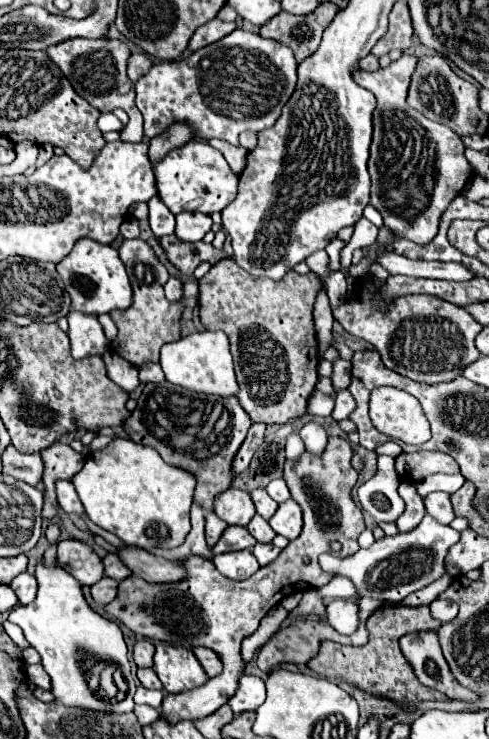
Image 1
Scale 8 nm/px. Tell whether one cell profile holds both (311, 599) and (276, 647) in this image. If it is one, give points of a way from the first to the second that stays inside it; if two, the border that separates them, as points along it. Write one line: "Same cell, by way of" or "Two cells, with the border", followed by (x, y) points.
Two cells, with the border (289, 620), (304, 619), (304, 617), (310, 616), (315, 616), (315, 618), (318, 619), (326, 619)

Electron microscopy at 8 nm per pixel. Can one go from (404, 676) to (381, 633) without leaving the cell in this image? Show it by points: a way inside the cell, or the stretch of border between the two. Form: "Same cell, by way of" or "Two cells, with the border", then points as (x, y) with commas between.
Same cell, by way of (392, 657)

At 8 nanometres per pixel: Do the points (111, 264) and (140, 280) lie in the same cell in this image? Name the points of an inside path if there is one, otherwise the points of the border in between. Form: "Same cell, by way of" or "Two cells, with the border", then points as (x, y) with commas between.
Two cells, with the border (110, 314), (113, 310), (126, 311), (133, 303), (133, 289), (130, 278), (118, 250)

